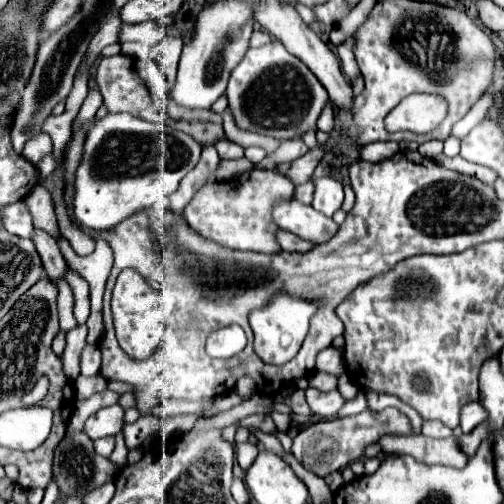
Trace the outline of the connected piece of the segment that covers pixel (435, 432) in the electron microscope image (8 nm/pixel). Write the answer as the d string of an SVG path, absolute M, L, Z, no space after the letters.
M424 420L422 422L422 434L430 436L430 438L448 438L452 436L452 430L436 420Z

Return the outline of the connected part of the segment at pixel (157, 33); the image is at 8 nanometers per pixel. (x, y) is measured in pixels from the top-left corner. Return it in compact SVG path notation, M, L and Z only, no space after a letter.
M158 22L124 24L122 34L120 34L120 42L130 42L132 40L132 42L140 42L140 44L146 44L146 46L154 46L164 36L166 36L166 32L158 26Z

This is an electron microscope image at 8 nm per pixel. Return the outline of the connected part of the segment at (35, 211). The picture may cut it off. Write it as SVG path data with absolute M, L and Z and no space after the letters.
M38 184L36 190L30 192L28 198L24 198L32 218L34 218L34 226L46 230L50 236L58 236L58 226L56 226L56 214L54 214L54 204L52 204L52 196L50 192Z

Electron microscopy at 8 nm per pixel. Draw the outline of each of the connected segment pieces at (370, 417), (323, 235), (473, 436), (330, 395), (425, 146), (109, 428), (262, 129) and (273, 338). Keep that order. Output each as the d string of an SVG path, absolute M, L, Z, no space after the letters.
M386 408L382 412L372 412L372 410L364 410L356 416L350 418L336 418L336 420L320 420L310 424L308 428L304 428L296 438L294 438L294 446L292 446L292 454L296 456L296 460L310 472L318 474L318 476L328 476L330 472L342 470L348 464L360 460L364 456L364 448L368 444L376 444L382 436L408 436L414 434L410 420L398 412L396 408Z
M294 198L282 200L274 206L274 222L282 230L288 230L312 244L322 244L324 240L330 240L340 228L332 218L316 212L312 206L300 204Z
M482 422L480 426L476 426L470 434L462 434L460 438L460 446L462 446L462 452L466 456L474 456L476 454L476 448L488 440L488 422Z
M308 388L306 400L310 404L310 410L320 418L334 418L336 412L346 404L346 400L338 392L338 388L330 390L330 392L320 392L316 388Z
M431 140L427 141L418 147L418 152L422 157L433 159L434 156L443 152L444 141L442 140Z
M114 404L114 406L100 408L96 414L92 414L86 420L84 432L92 440L98 440L98 438L104 438L104 436L120 434L122 426L124 426L124 408L120 404Z
M280 40L260 48L250 48L242 62L232 70L228 82L228 108L236 124L244 130L266 134L278 140L300 138L304 132L316 132L316 120L328 102L328 92L316 80L302 60L296 60Z
M278 294L270 300L270 304L266 308L254 310L250 314L250 326L254 330L256 354L268 364L286 364L288 360L292 360L296 356L296 352L300 350L302 340L308 334L308 322L316 310L318 310L316 304L296 300L288 294Z

